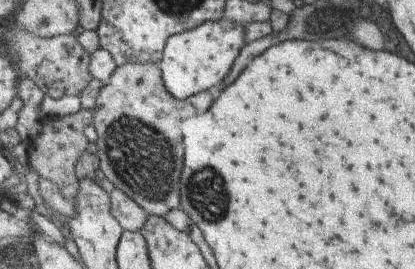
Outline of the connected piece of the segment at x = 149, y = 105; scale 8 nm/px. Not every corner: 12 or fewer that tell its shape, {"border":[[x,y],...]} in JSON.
{"border":[[159,64],[118,67],[96,100],[100,168],[149,215],[180,209],[187,126]]}

